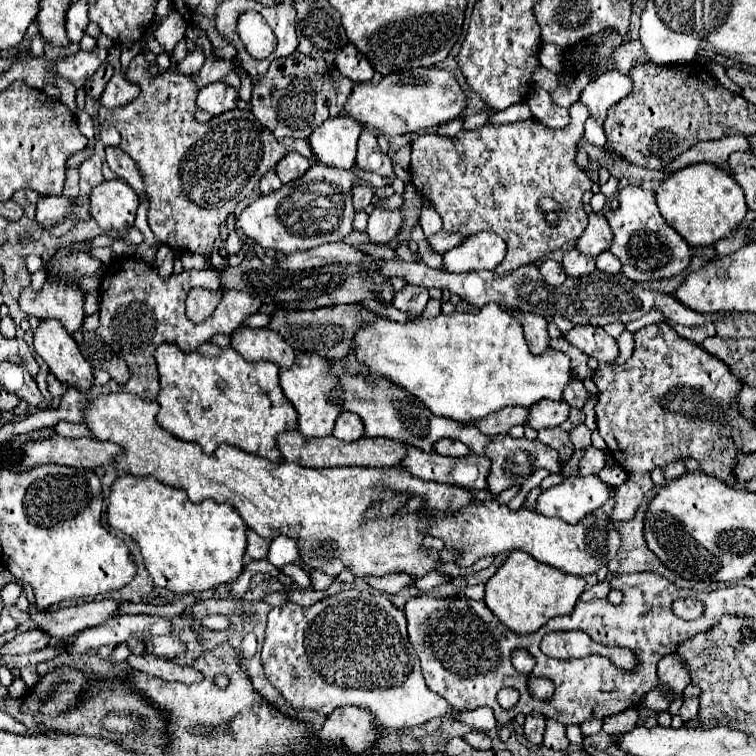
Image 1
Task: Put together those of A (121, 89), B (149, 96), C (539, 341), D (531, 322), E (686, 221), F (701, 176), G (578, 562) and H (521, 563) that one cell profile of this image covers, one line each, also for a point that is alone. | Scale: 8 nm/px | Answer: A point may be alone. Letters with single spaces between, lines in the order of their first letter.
A
B
C D
E F
G
H

